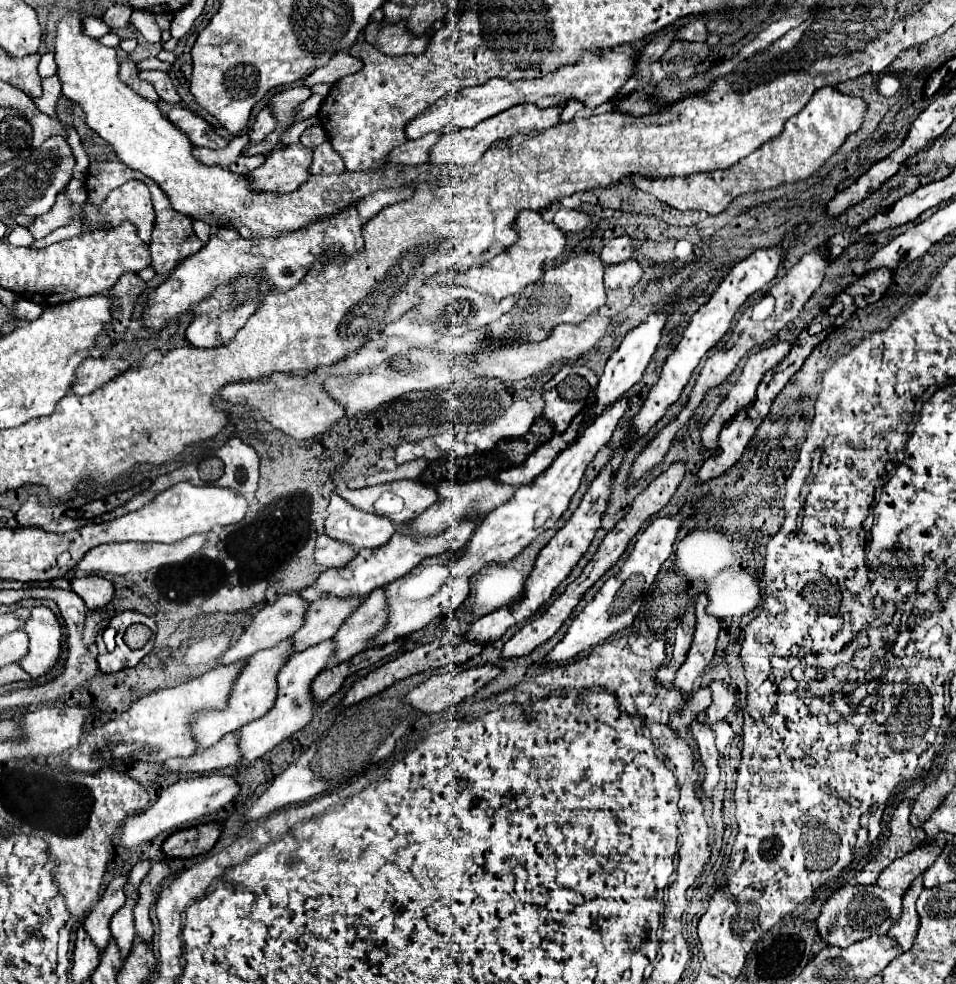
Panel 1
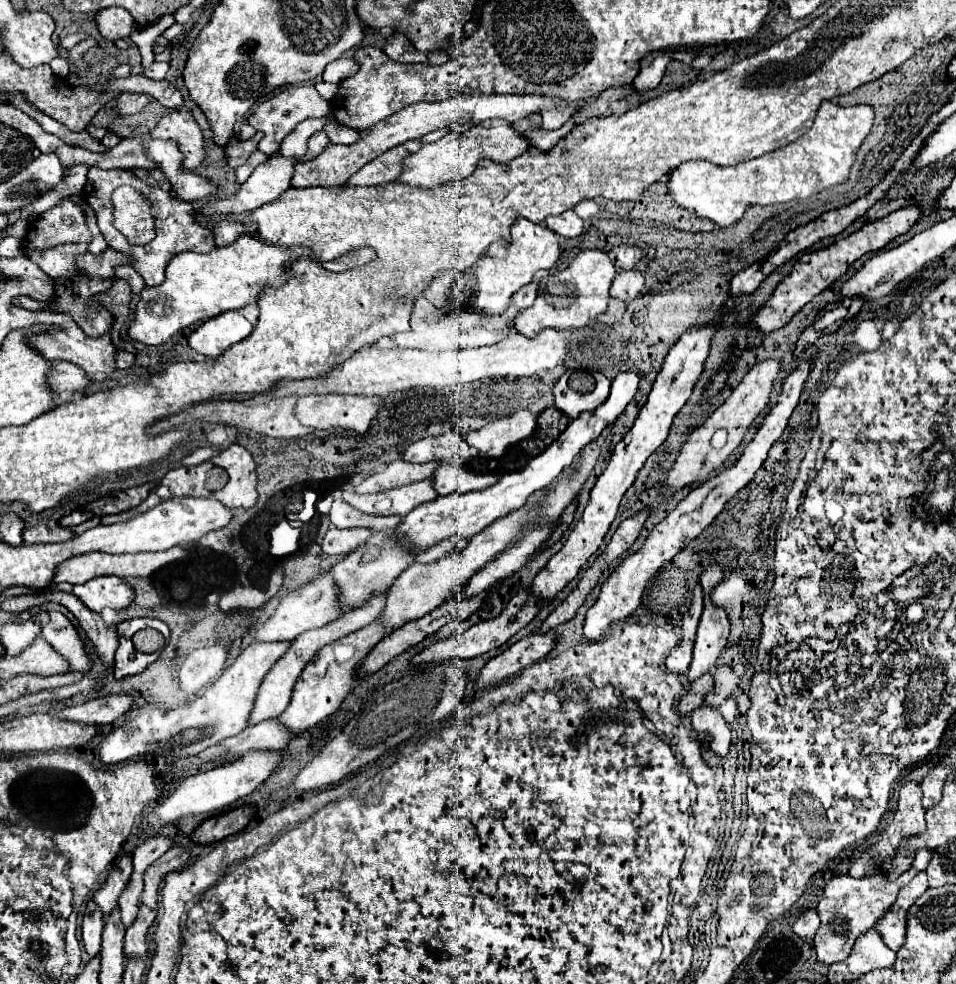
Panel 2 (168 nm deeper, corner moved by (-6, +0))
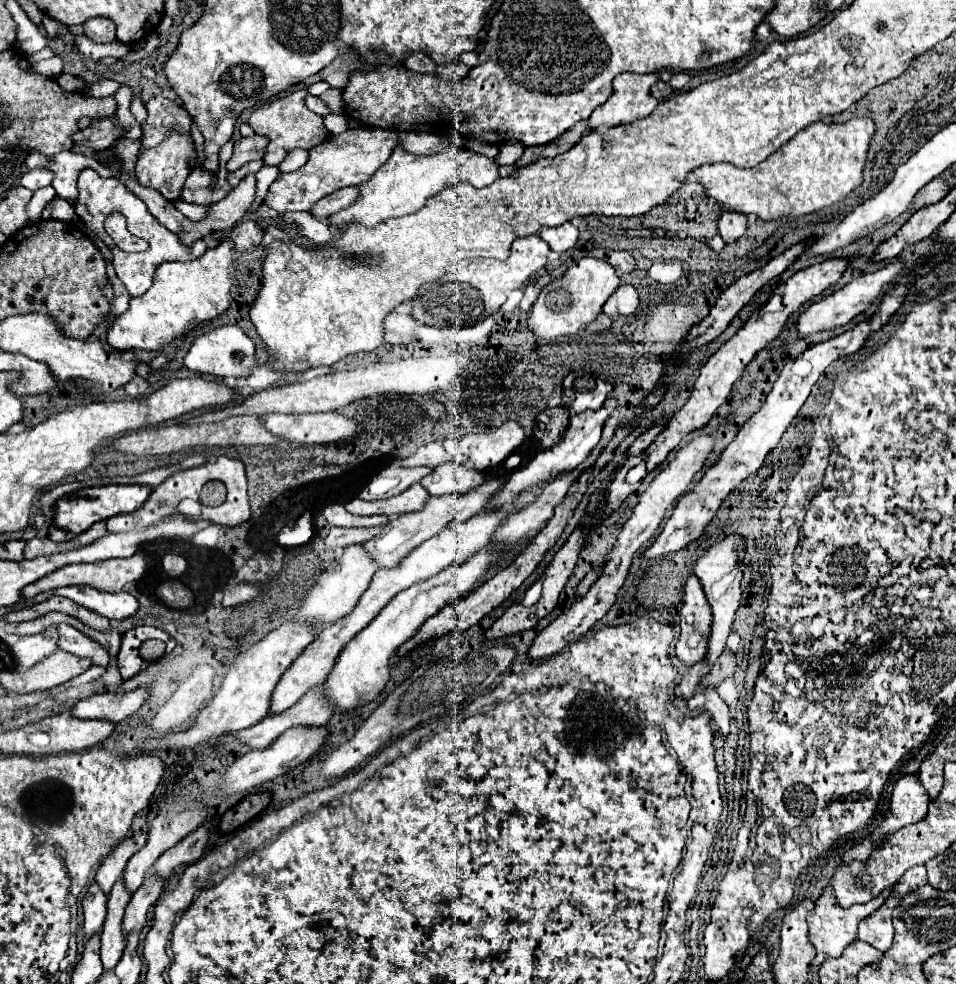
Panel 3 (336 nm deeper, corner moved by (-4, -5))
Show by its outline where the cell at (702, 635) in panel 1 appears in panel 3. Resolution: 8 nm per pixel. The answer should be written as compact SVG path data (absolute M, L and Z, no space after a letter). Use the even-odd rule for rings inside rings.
M727 534L721 542L713 544L695 564L695 574L703 584L705 596L709 600L709 606L713 610L713 626L711 626L711 638L709 638L709 654L705 656L709 662L715 662L727 642L727 636L731 632L731 624L735 620L735 612L739 608L741 600L741 578L743 578L743 558L745 558L745 538L741 534Z

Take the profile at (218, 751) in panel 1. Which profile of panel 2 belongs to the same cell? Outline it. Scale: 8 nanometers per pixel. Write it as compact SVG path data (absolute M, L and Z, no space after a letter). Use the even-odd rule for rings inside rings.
M269 719L259 725L251 725L251 727L243 729L239 735L233 735L211 749L205 749L197 757L201 761L217 761L221 757L223 759L229 759L229 757L237 759L237 757L243 757L245 753L251 753L251 751L283 749L291 739L293 739L291 733L285 731L283 727L279 727L277 719Z

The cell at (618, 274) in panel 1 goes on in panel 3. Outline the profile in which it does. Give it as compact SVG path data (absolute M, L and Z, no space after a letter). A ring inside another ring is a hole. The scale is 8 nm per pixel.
M623 284L617 288L617 292L605 302L603 312L611 318L617 316L631 316L639 306L639 298L637 298L637 290L629 284Z

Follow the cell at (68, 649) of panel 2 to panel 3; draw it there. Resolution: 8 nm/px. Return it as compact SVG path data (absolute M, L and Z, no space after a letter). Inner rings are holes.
M67 624L57 626L57 630L59 630L59 648L61 650L71 652L79 658L89 658L97 666L107 666L111 662L109 650L105 646L101 646L99 642L91 640L89 636L85 636L83 632L79 632Z

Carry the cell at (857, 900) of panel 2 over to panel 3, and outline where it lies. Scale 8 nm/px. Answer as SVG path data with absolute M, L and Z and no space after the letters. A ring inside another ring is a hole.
M827 886L827 888L823 890L823 894L817 898L815 908L813 908L813 912L809 912L809 920L807 920L807 924L809 924L809 942L813 942L813 948L815 948L815 958L811 960L811 966L819 968L827 958L839 958L839 956L843 954L843 950L845 950L851 942L855 942L857 924L859 924L865 916L873 914L873 912L885 902L887 896L889 896L889 890L883 892L881 896L873 898L871 902L855 904L855 906L851 906L851 908L845 910L845 908L837 906L831 886Z

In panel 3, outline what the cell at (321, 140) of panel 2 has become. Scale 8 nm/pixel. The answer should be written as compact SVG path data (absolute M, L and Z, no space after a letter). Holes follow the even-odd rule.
M293 150L289 156L279 164L281 172L295 172L307 162L307 150Z

